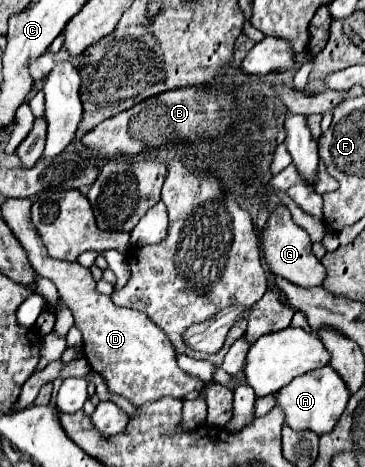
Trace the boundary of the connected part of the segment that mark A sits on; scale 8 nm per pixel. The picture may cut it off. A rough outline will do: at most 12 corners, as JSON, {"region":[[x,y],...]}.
{"region":[[331,368],[297,376],[277,396],[285,424],[331,432],[349,388]]}

